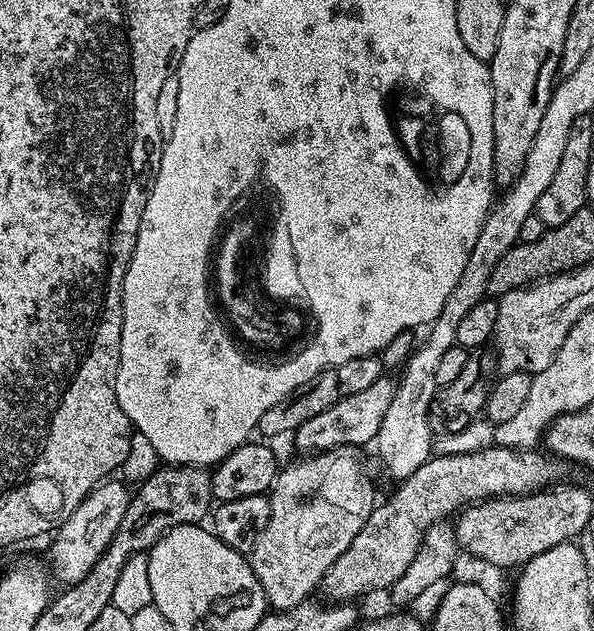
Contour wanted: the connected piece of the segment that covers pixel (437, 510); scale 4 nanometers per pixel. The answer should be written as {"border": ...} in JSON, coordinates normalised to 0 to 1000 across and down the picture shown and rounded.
{"border":[[[827,705],[810,715],[769,721],[729,719],[727,726],[717,731],[717,737],[710,737],[710,743],[702,743],[699,750],[690,750],[690,756],[672,761],[668,772],[673,773],[648,797],[645,792],[628,803],[623,819],[616,819],[616,832],[603,838],[603,851],[596,851],[582,876],[576,876],[576,883],[569,883],[569,889],[562,889],[562,895],[556,895],[556,902],[547,908],[545,919],[537,927],[537,935],[545,937],[544,948],[567,957],[599,952],[604,943],[620,943],[625,937],[652,938],[684,908],[684,902],[690,900],[715,845],[732,827],[766,818],[776,807],[816,791],[897,784],[902,778],[941,767],[948,761],[943,758],[949,753],[949,740],[953,742],[951,729],[909,715],[867,715],[862,708]]]}

